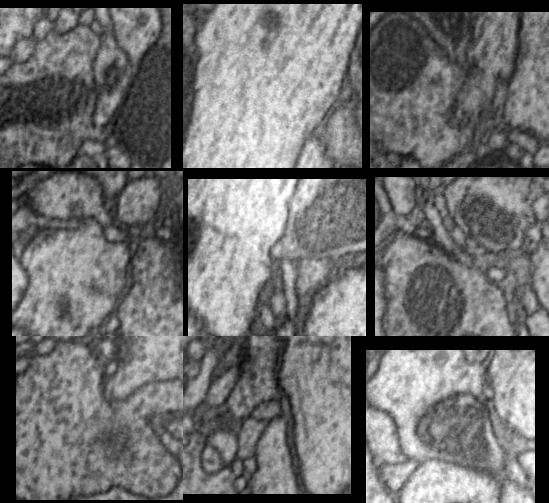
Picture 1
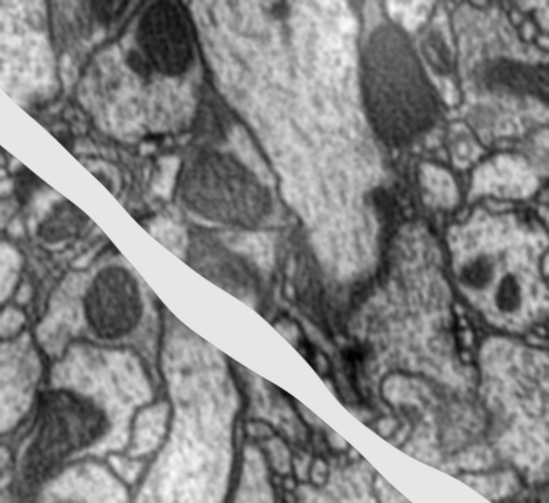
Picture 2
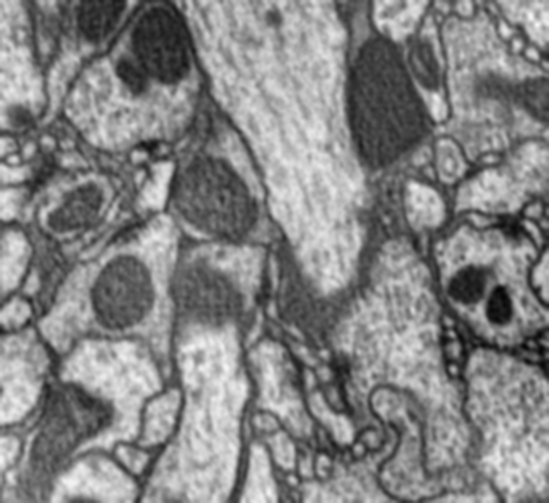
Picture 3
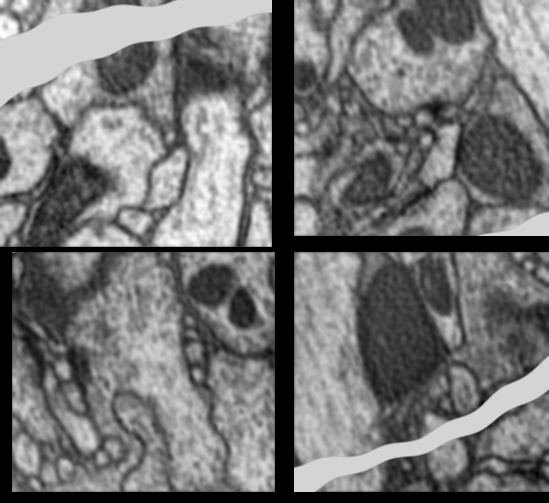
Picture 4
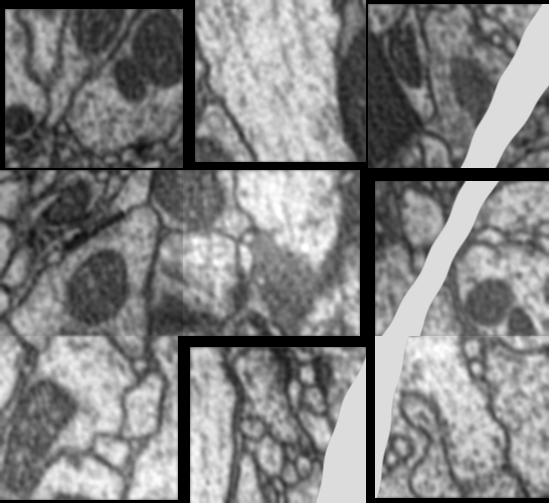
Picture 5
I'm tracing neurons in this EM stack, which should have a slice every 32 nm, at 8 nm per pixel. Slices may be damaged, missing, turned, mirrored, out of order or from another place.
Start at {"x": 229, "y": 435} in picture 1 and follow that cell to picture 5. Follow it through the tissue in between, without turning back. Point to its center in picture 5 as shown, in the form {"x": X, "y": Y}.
{"x": 291, "y": 477}

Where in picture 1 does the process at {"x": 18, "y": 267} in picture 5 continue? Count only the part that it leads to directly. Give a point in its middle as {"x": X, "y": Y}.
{"x": 530, "y": 304}

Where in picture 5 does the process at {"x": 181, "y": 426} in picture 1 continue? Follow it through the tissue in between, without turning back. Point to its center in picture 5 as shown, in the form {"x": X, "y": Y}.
{"x": 402, "y": 448}

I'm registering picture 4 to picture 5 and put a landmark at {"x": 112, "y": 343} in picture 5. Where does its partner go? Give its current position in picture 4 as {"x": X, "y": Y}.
{"x": 144, "y": 118}

